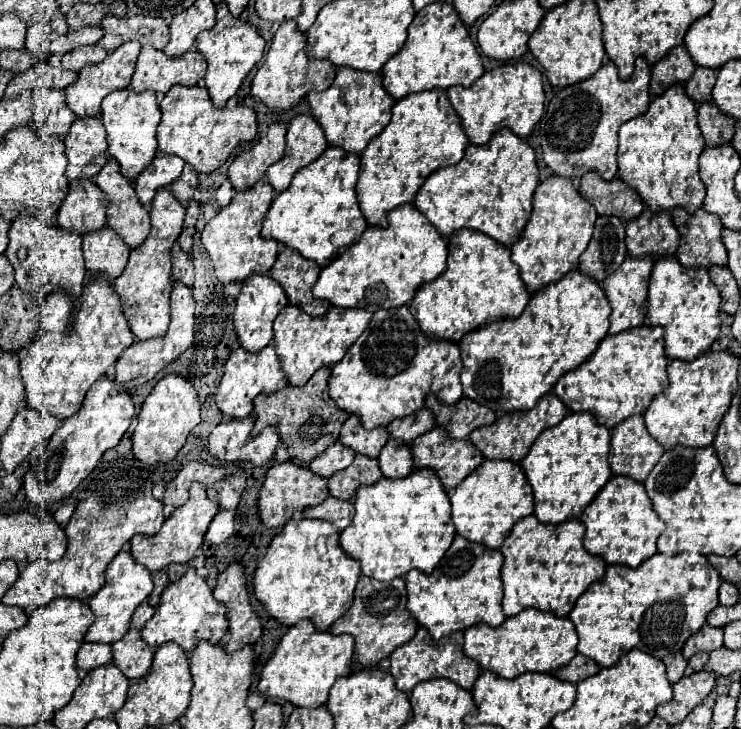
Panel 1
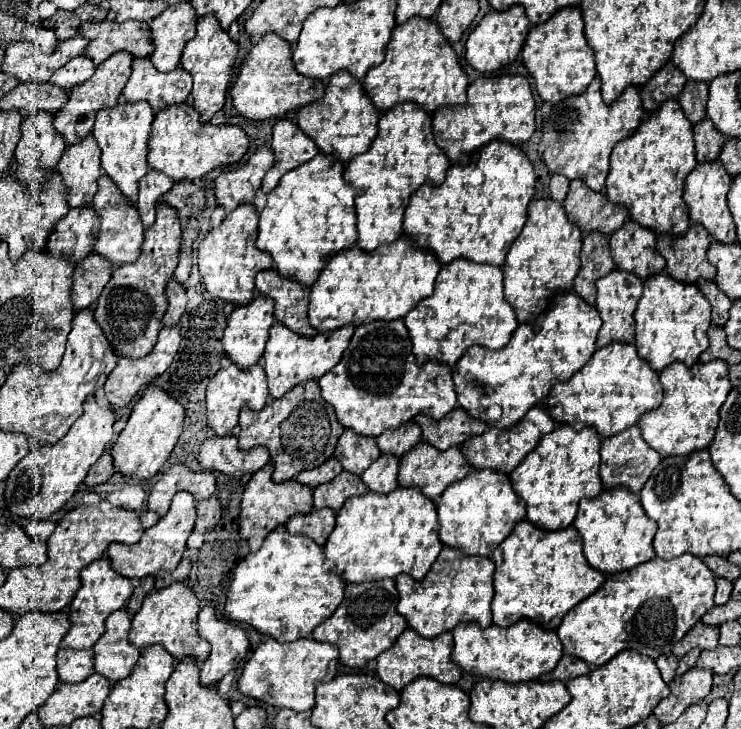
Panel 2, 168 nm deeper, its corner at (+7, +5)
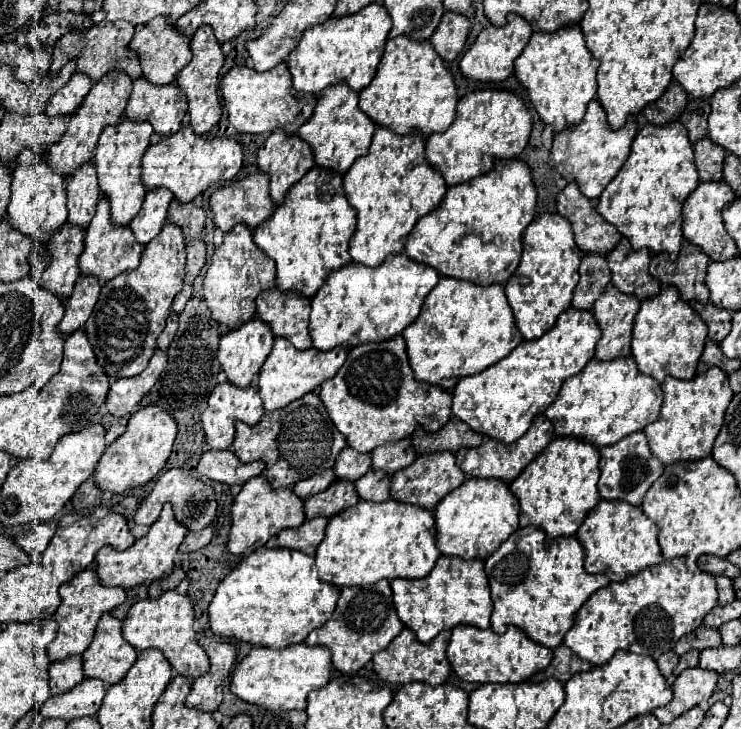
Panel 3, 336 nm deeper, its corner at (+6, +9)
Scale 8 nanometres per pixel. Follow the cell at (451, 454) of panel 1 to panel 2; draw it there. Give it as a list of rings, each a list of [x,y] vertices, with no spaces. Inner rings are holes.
[[[421,441],[415,449],[411,449],[409,453],[405,453],[405,457],[401,457],[401,467],[399,467],[399,485],[401,487],[417,487],[421,489],[421,493],[425,493],[427,499],[435,501],[443,495],[443,491],[461,481],[463,477],[467,477],[473,471],[473,467],[467,465],[465,457],[461,455],[461,451],[457,447],[449,447],[447,451],[437,451],[431,445],[427,445],[425,441]]]

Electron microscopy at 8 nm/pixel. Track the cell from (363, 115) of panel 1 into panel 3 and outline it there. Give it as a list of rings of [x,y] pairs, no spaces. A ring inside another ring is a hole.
[[[338,81],[336,85],[330,85],[320,93],[318,105],[312,117],[298,129],[298,137],[310,143],[316,165],[330,167],[344,175],[358,155],[368,153],[374,129],[374,121],[370,121],[370,117],[366,117],[366,113],[362,113],[358,107],[358,93],[350,89],[346,81]]]

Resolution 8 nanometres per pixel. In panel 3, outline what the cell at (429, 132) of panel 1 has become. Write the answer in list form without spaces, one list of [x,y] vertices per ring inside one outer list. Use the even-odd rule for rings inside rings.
[[[378,127],[374,131],[370,151],[366,155],[358,157],[354,161],[354,165],[346,171],[344,191],[346,191],[348,203],[356,209],[356,217],[358,217],[356,233],[350,239],[350,257],[352,257],[352,261],[362,263],[366,267],[376,267],[388,255],[396,255],[396,253],[404,251],[404,241],[408,239],[416,221],[420,217],[424,217],[426,213],[430,213],[432,209],[436,209],[438,203],[442,201],[442,197],[446,193],[446,181],[436,171],[436,167],[432,167],[428,163],[426,153],[424,153],[424,145],[426,145],[426,137],[422,137],[422,133],[398,135],[392,129]]]

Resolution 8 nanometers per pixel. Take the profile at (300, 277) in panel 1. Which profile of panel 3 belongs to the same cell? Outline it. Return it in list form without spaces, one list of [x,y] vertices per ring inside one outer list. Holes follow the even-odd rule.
[[[276,287],[266,289],[256,299],[258,317],[272,327],[276,337],[286,337],[296,349],[312,347],[308,335],[310,299],[300,297],[294,291],[280,291]]]

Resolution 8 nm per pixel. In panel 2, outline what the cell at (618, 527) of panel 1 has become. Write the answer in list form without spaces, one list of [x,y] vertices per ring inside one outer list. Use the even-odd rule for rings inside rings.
[[[605,489],[595,499],[583,499],[579,503],[573,527],[583,539],[583,553],[589,565],[605,575],[629,571],[635,565],[647,563],[655,557],[653,537],[657,523],[645,515],[639,497],[629,493],[629,489]]]

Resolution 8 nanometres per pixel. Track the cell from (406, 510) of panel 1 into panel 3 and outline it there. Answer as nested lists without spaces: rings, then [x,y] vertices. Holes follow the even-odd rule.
[[[388,499],[384,503],[358,501],[358,505],[344,509],[334,515],[326,527],[326,539],[318,545],[314,563],[320,571],[322,581],[328,581],[336,587],[360,587],[372,585],[380,579],[422,579],[426,577],[440,549],[436,543],[436,521],[432,511]]]

